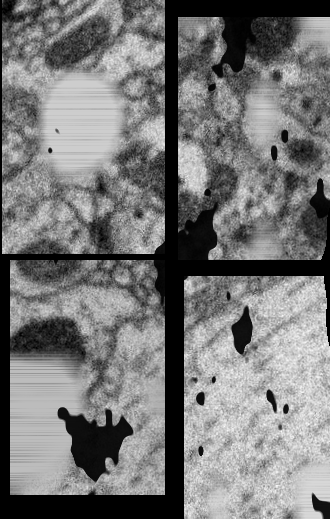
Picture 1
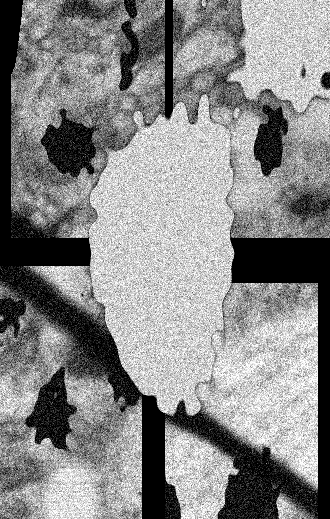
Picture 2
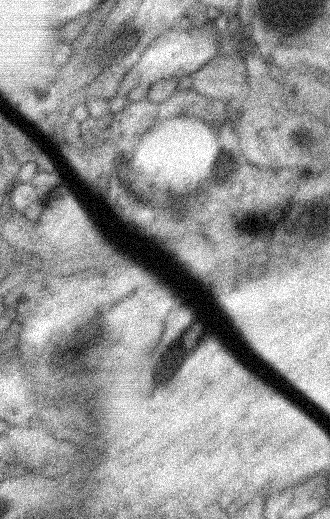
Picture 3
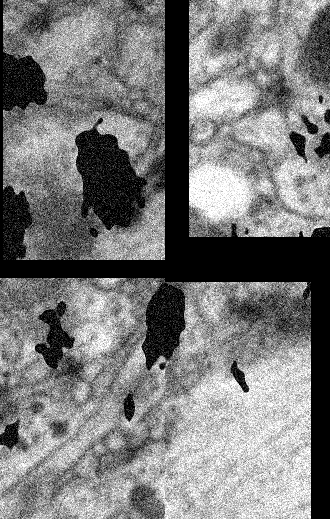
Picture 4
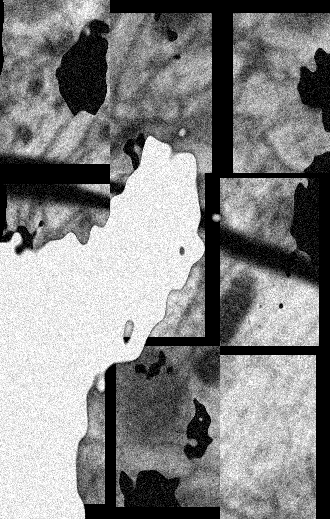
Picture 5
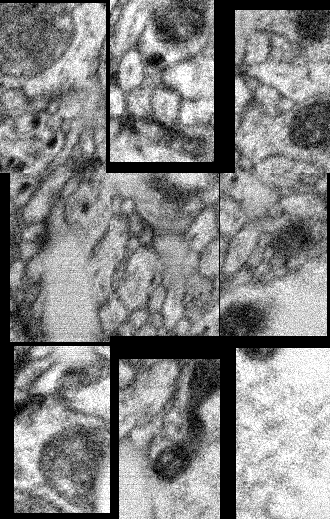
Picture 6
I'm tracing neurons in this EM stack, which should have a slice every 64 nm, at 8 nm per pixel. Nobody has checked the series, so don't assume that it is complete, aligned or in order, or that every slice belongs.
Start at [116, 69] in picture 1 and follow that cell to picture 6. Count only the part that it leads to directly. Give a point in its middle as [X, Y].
[203, 78]

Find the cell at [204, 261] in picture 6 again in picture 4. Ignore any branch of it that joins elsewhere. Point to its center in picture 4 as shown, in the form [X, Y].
[198, 343]

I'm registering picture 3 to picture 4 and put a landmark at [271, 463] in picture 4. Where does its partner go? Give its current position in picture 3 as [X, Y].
[288, 369]

